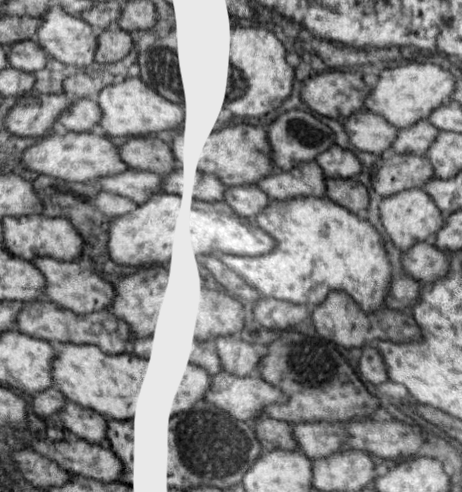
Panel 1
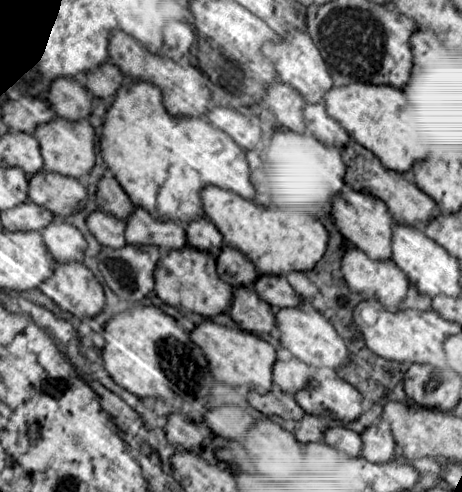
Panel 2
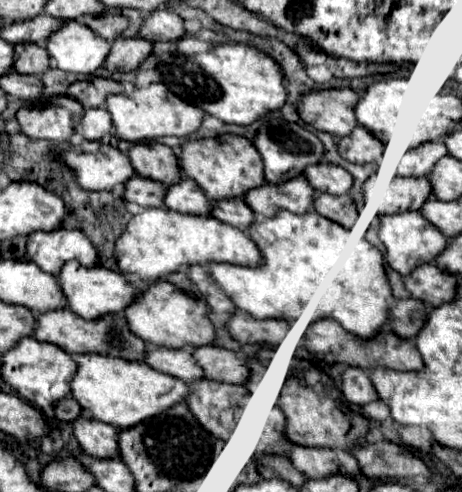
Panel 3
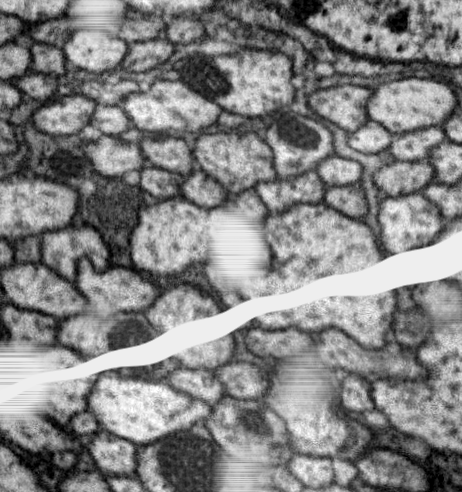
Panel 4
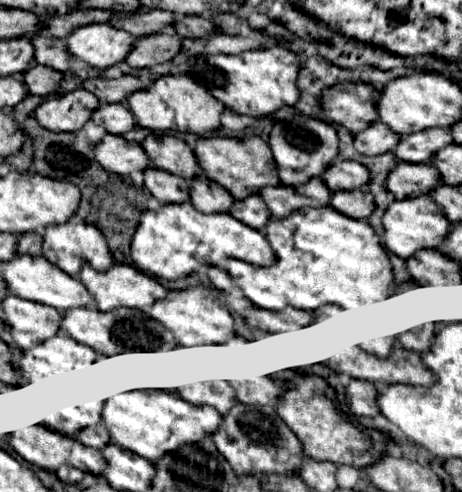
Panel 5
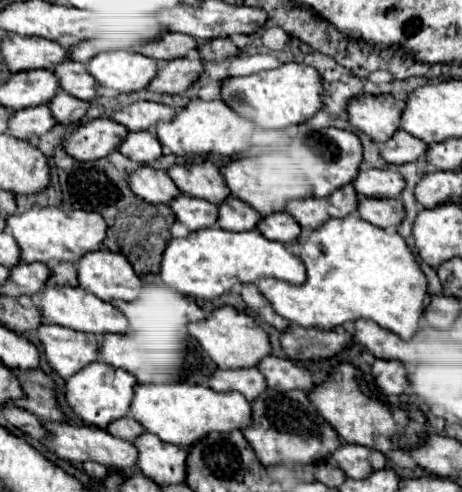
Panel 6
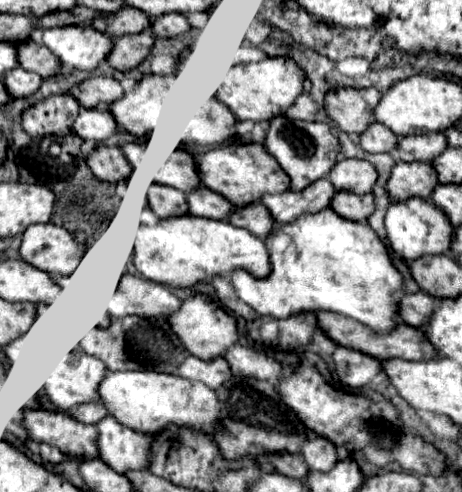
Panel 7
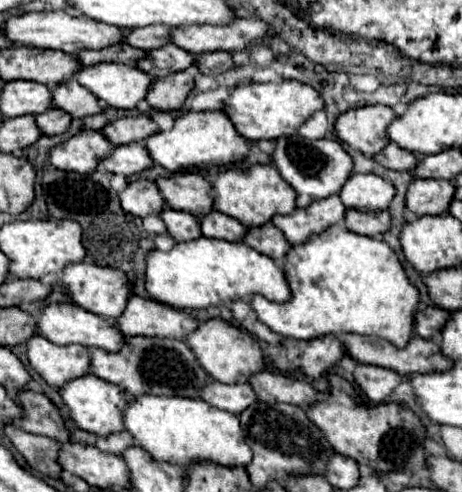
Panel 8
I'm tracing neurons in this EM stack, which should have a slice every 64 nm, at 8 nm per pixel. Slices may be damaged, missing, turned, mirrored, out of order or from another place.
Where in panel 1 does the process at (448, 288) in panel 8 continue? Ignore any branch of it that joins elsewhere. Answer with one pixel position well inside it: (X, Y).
(425, 263)

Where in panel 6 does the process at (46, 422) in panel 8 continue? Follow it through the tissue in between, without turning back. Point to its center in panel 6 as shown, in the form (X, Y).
(41, 399)

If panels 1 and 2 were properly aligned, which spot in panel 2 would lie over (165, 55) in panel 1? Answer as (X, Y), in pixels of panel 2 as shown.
(183, 389)

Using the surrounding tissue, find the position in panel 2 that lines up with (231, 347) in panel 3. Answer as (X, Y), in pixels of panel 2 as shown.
(259, 110)

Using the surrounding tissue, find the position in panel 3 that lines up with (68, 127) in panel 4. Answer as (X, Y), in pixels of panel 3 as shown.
(63, 134)

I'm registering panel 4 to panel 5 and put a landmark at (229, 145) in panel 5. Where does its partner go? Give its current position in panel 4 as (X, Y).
(228, 142)

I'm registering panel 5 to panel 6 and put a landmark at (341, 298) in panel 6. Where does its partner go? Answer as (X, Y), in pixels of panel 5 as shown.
(314, 285)

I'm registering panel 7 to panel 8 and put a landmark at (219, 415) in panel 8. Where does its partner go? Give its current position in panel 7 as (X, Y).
(201, 393)

